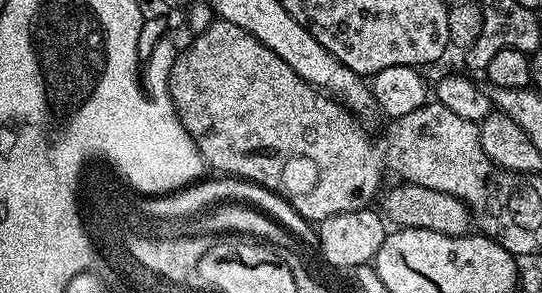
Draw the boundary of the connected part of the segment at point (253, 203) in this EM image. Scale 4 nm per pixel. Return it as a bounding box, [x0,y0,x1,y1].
[156,175,319,250]

